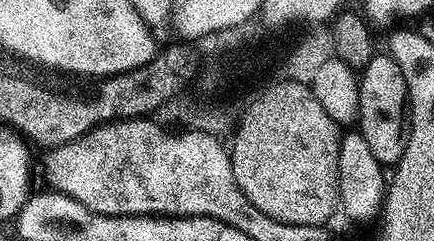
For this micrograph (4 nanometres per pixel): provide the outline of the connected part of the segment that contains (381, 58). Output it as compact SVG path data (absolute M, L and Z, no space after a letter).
M377 53L367 66L360 68L359 80L357 118L361 135L367 141L371 153L375 153L375 157L381 164L396 165L403 157L403 149L409 140L409 90L407 81L403 81L403 69L399 69L399 65L387 53Z

